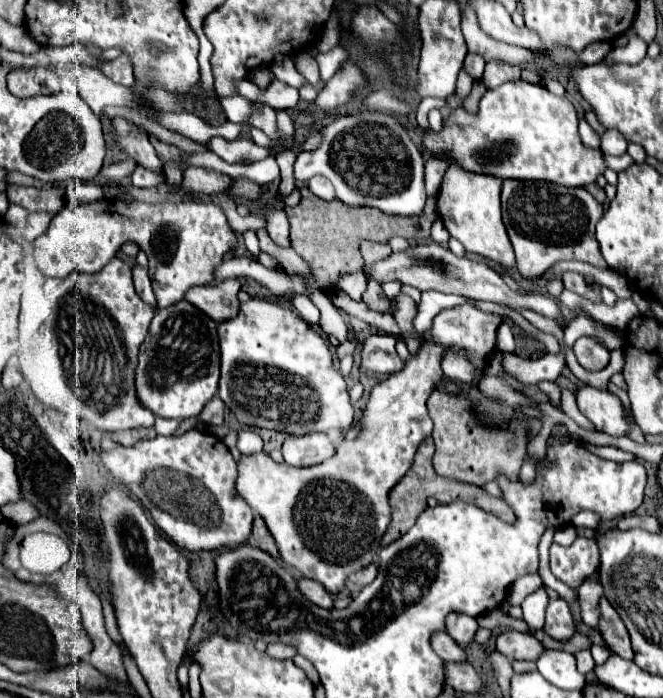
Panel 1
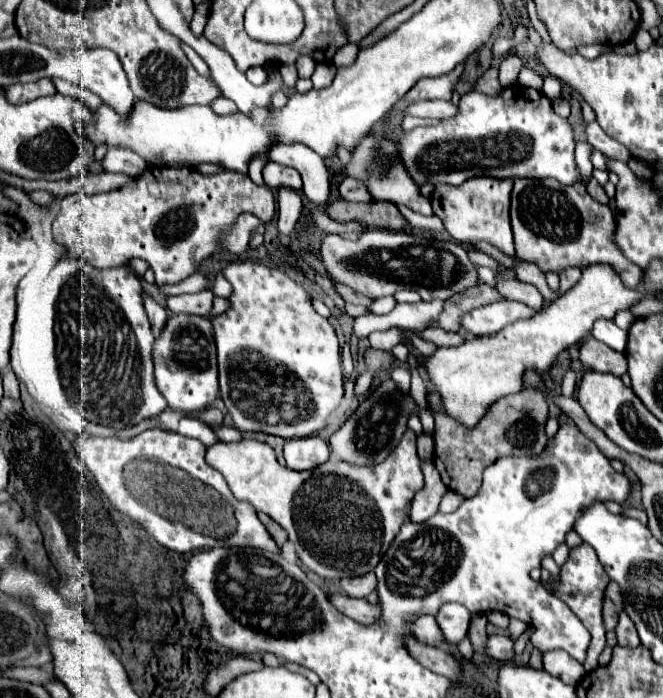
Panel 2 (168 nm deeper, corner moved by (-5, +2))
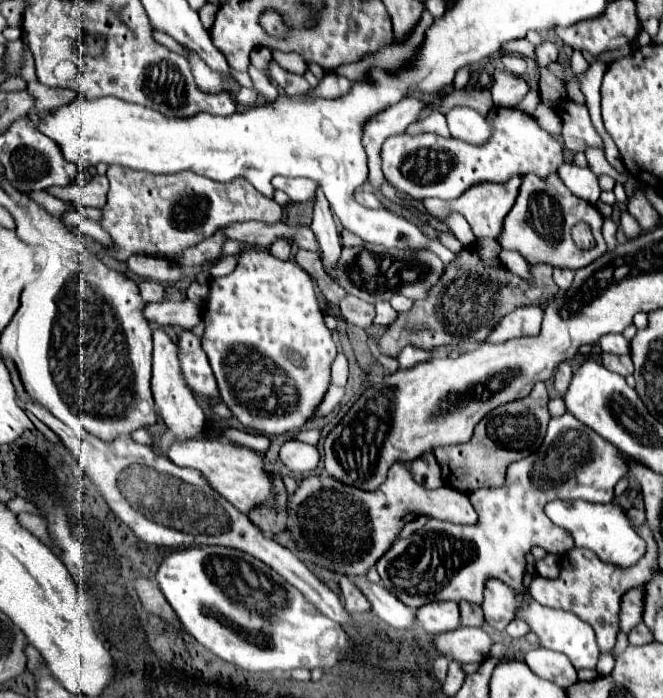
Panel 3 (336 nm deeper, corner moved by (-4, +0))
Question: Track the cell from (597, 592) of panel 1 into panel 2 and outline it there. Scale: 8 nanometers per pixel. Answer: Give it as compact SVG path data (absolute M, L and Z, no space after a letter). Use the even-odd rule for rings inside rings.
M610 582L608 588L606 588L606 592L604 592L604 608L602 608L604 628L606 630L614 630L620 610L622 610L622 596L620 596L618 584L616 582Z

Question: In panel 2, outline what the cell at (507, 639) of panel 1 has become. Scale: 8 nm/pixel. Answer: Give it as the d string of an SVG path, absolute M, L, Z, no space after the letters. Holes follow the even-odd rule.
M496 634L488 638L488 654L500 662L510 662L514 658L514 640L506 634Z

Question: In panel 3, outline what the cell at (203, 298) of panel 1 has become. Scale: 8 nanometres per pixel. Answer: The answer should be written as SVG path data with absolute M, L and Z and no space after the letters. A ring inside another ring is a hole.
M163 300L159 304L147 304L143 312L147 322L155 326L177 324L185 330L191 330L201 322L201 308L191 300L181 300L181 302Z

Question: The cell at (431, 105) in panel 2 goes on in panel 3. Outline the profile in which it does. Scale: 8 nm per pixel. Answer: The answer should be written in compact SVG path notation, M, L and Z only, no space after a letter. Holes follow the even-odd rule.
M453 108L447 114L447 124L453 138L471 144L483 144L491 138L491 124L473 108Z

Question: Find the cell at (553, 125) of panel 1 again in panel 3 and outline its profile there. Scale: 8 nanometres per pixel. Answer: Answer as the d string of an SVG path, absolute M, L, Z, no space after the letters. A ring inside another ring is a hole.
M493 108L487 114L493 124L493 138L483 146L473 146L457 138L441 138L437 134L399 134L381 146L381 168L385 180L397 190L417 198L453 200L469 186L479 182L507 182L511 176L537 174L545 178L563 164L563 148L525 112L515 108Z

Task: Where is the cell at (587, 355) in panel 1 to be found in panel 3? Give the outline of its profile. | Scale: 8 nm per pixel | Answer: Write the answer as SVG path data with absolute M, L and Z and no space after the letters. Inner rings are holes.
M603 354L603 366L621 374L621 376L629 376L633 374L633 362L629 356L615 356L615 354Z

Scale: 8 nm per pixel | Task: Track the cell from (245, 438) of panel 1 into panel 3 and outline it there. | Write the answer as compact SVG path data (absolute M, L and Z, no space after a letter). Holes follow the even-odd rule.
M157 328L153 332L153 376L151 376L151 390L157 406L159 418L165 422L165 426L177 436L177 438L195 438L205 430L207 418L199 404L195 402L191 390L185 384L181 364L177 358L177 346L171 342L171 338Z

